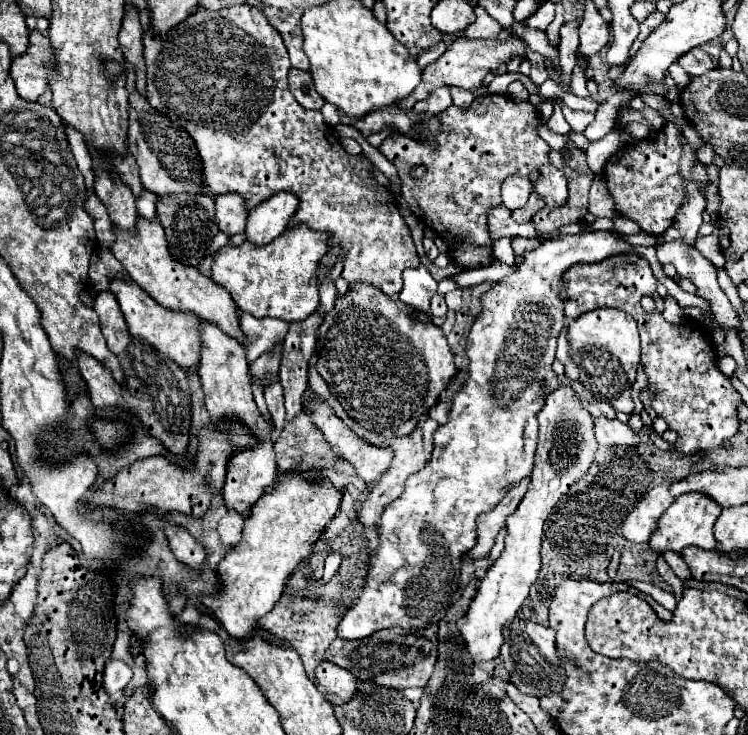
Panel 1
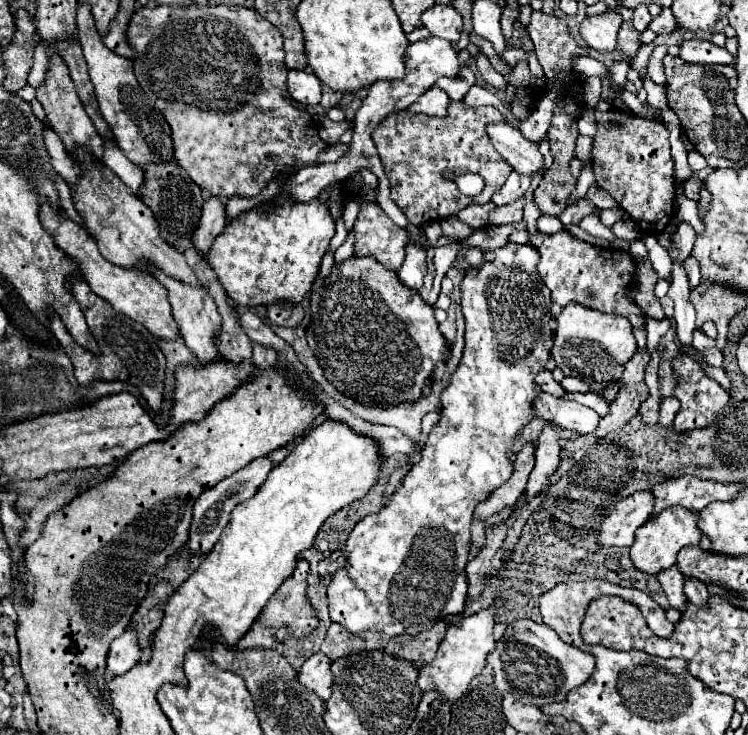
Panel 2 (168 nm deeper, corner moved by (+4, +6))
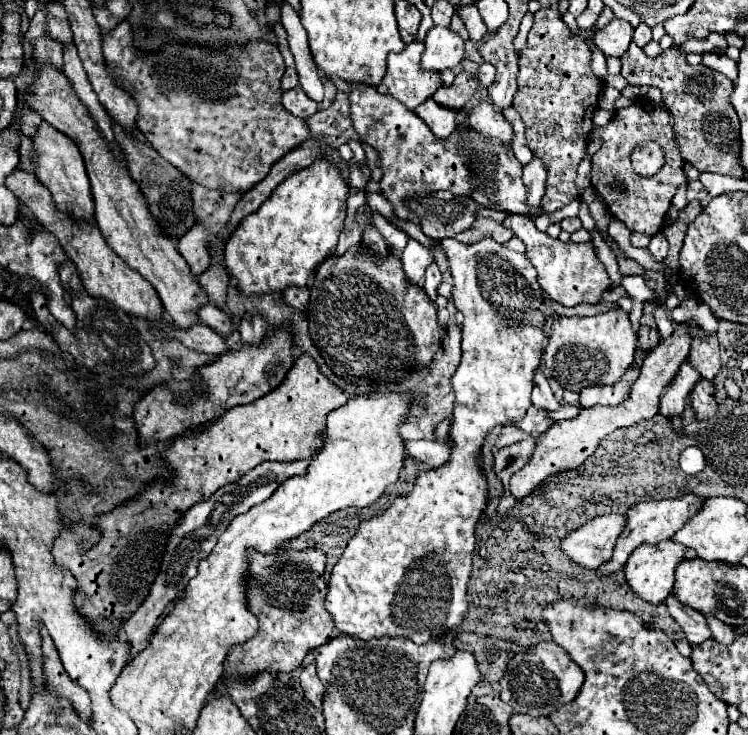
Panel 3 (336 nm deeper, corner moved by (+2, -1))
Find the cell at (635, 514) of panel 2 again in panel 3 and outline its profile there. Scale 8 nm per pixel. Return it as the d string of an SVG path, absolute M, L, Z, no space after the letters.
M624 514L596 516L594 520L572 530L560 542L560 550L578 566L594 570L612 558L616 538L624 526Z

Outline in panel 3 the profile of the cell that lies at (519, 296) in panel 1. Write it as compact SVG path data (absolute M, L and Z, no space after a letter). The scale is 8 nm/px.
M448 238L448 240L442 240L442 250L444 250L444 254L448 258L450 274L452 274L452 282L454 282L454 294L452 294L454 306L458 304L458 310L464 314L464 322L462 322L462 362L460 362L456 374L452 376L452 386L454 386L454 394L456 394L454 416L452 416L452 430L450 430L452 452L450 452L448 464L444 464L440 468L434 468L434 470L428 470L428 472L422 472L418 476L416 486L414 486L414 490L410 494L398 496L384 514L374 516L374 518L362 522L360 528L358 528L358 532L348 542L342 558L332 568L328 596L326 596L326 610L334 616L334 622L336 622L338 632L348 634L348 636L356 636L360 640L370 640L370 638L380 638L380 636L400 636L400 638L408 638L408 640L412 640L416 644L424 644L432 636L446 634L454 626L458 626L462 622L462 616L464 616L464 612L468 608L466 582L468 582L468 576L470 576L470 570L472 570L472 550L474 550L474 542L476 542L474 530L476 530L476 522L478 522L482 510L488 504L486 476L478 468L476 456L478 456L478 450L484 444L484 436L486 436L488 430L492 430L494 426L506 426L512 420L516 420L516 416L524 416L526 414L526 408L530 408L530 404L532 404L530 402L530 392L532 392L532 386L534 386L532 384L534 370L540 366L540 360L542 360L542 348L544 348L544 344L542 344L544 342L544 334L542 334L544 316L542 316L542 312L538 308L544 304L544 292L542 292L542 288L540 288L540 284L536 280L536 270L532 268L532 264L528 262L528 258L524 254L516 254L516 252L508 250L506 246L494 242L492 238L484 238L484 240L476 242L476 244L462 244L462 242L454 240L454 238Z

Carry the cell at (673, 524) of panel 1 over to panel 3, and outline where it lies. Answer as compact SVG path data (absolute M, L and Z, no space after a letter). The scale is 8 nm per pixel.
M664 540L656 546L644 546L644 548L638 548L636 552L632 552L626 562L626 568L624 568L624 576L626 576L630 590L648 604L666 602L666 598L672 594L674 570L684 560L684 550L686 548L682 544L676 544L672 540Z

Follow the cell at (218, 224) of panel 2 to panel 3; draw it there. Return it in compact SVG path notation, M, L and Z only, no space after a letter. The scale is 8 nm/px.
M194 226L192 230L188 230L184 234L184 238L180 238L178 252L182 254L182 258L186 258L186 262L190 266L190 272L194 276L200 276L210 264L208 232L202 226Z

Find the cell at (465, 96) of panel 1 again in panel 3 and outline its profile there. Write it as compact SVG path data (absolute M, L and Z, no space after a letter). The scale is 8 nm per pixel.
M460 72L450 88L438 88L432 98L436 104L440 104L444 108L462 110L472 100L476 90L478 90L476 78L466 74L466 72Z

